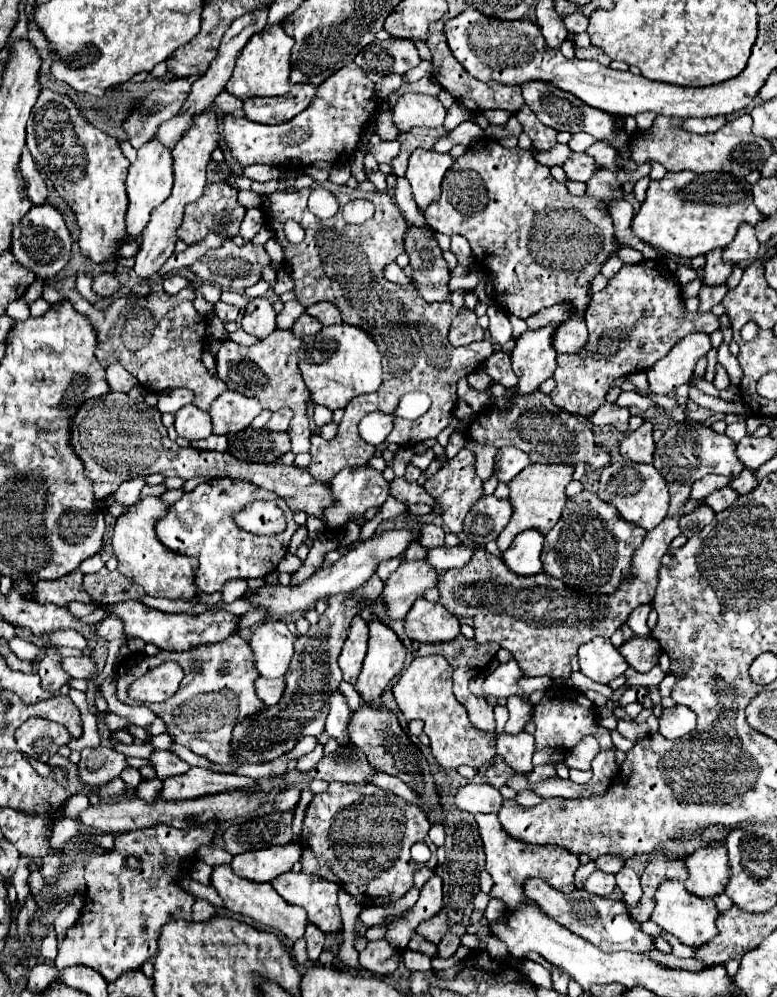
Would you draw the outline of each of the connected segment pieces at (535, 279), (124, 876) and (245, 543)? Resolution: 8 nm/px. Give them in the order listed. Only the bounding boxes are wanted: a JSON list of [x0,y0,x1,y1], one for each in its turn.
[[425,139,615,353],[55,823,217,981],[157,479,297,593]]

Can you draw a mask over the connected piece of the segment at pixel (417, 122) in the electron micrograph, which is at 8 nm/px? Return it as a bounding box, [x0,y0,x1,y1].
[393,93,447,131]

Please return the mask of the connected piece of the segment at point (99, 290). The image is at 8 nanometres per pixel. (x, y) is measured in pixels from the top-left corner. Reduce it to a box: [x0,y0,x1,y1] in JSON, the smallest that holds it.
[93,273,121,297]

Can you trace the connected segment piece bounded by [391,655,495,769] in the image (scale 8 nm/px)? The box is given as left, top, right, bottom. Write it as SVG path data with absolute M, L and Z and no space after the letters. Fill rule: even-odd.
M441 655L437 657L415 657L407 671L401 673L399 681L393 685L393 695L403 711L405 719L421 719L425 723L425 733L431 739L431 753L445 769L457 769L459 765L487 767L495 755L495 735L483 733L471 725L465 707L457 701L453 693L453 667Z

